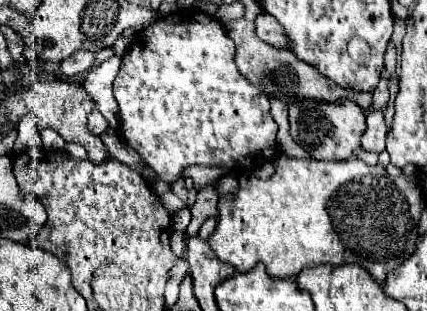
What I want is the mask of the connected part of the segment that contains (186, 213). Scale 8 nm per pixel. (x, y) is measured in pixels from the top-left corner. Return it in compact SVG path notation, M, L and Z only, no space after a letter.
M188 209L178 211L172 218L172 229L185 232L191 220L191 213Z

